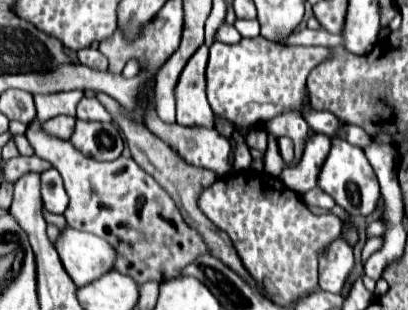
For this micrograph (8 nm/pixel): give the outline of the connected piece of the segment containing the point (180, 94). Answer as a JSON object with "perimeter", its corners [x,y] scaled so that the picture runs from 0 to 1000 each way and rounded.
{"perimeter":[[[493,145],[458,197],[434,268],[434,397],[453,410],[527,416],[527,365],[517,358],[502,306],[502,210],[507,145]]]}

